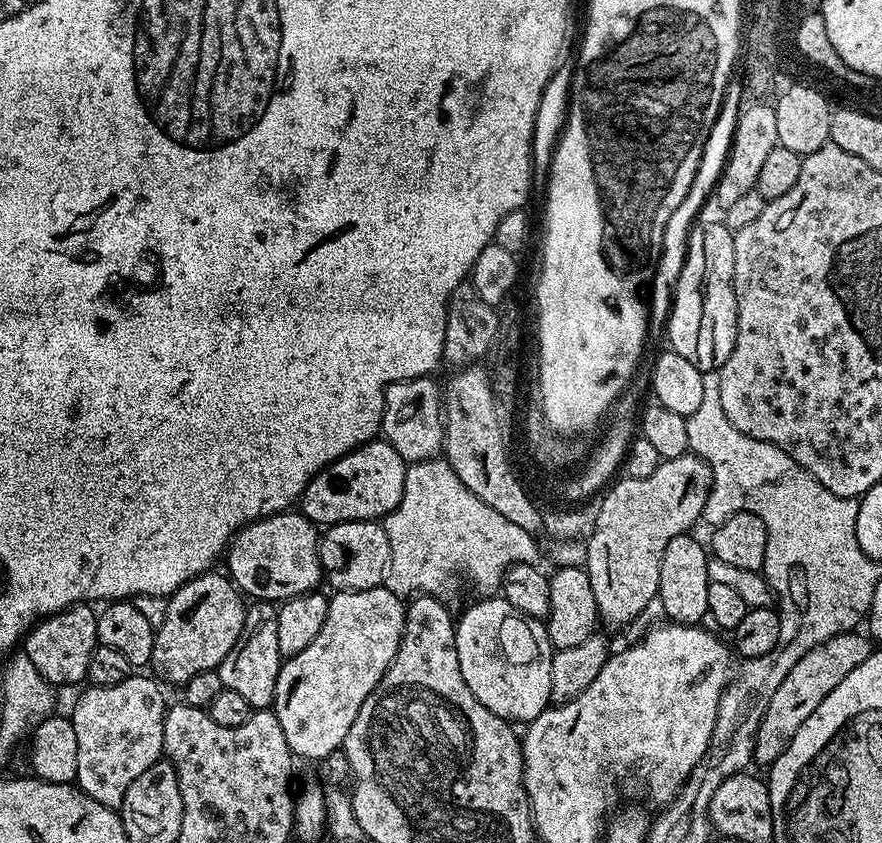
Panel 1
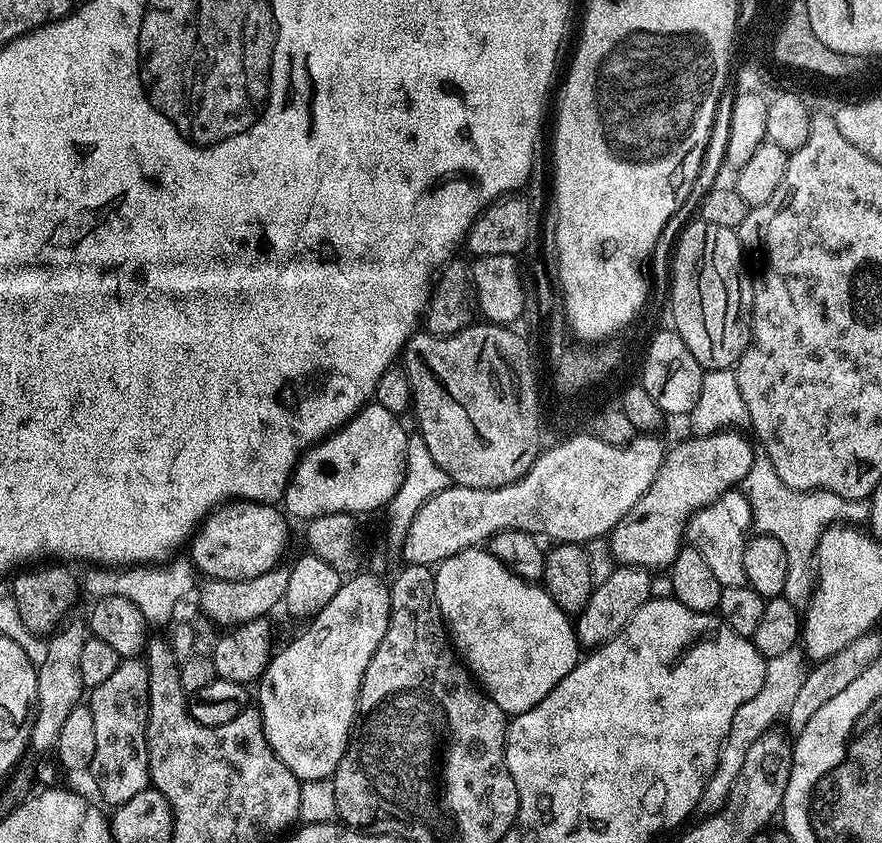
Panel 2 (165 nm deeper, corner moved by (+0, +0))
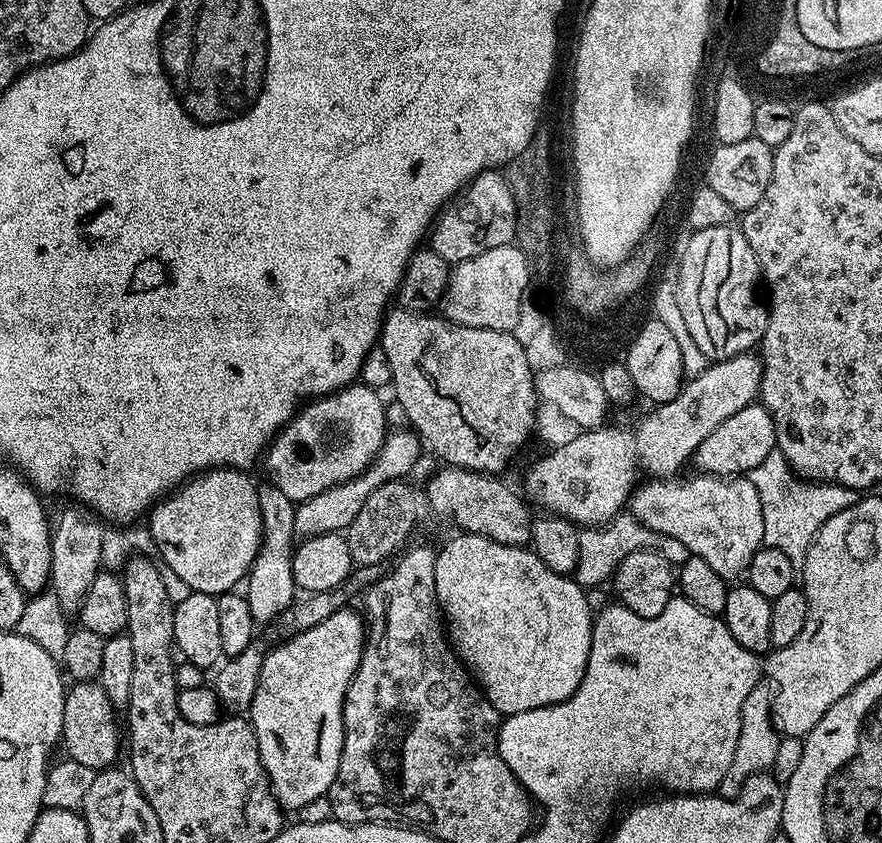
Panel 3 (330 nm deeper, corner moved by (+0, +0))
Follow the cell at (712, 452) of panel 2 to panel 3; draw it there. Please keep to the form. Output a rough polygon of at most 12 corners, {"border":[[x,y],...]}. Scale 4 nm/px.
{"border":[[763,404],[730,414],[694,457],[714,476],[750,474],[776,448]]}

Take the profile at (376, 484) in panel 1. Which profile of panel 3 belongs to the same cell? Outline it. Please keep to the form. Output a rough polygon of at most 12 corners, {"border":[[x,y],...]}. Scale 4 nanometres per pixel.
{"border":[[359,382],[305,403],[262,464],[294,502],[353,480],[386,435]]}

